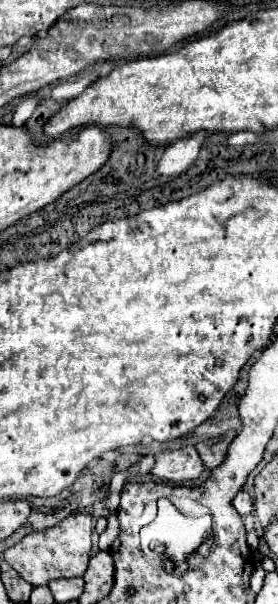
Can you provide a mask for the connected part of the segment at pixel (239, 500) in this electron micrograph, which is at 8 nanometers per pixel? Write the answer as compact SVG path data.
M241 490L237 496L235 496L235 500L233 500L233 506L235 506L235 510L239 512L239 516L247 516L247 514L253 514L253 500L251 500L251 496L245 492L245 490Z

